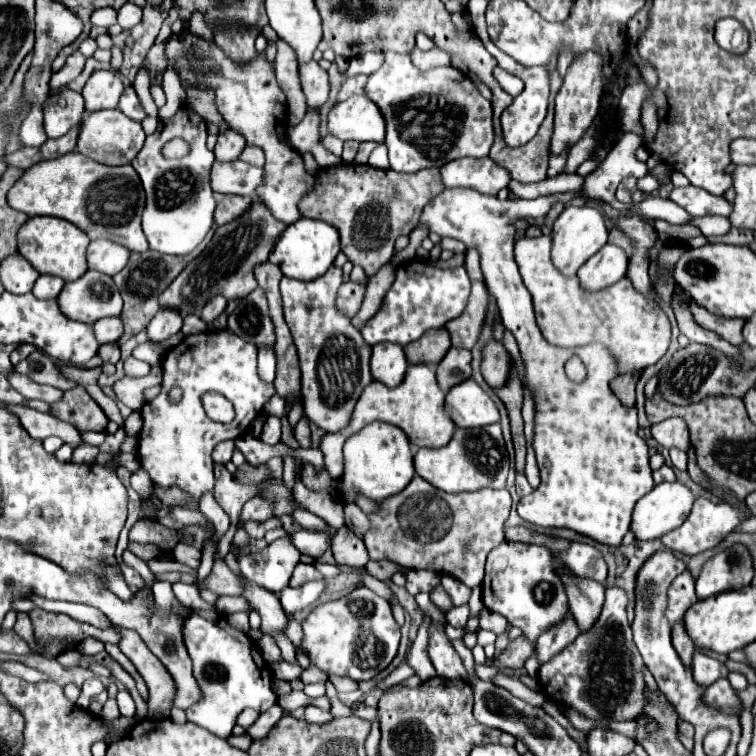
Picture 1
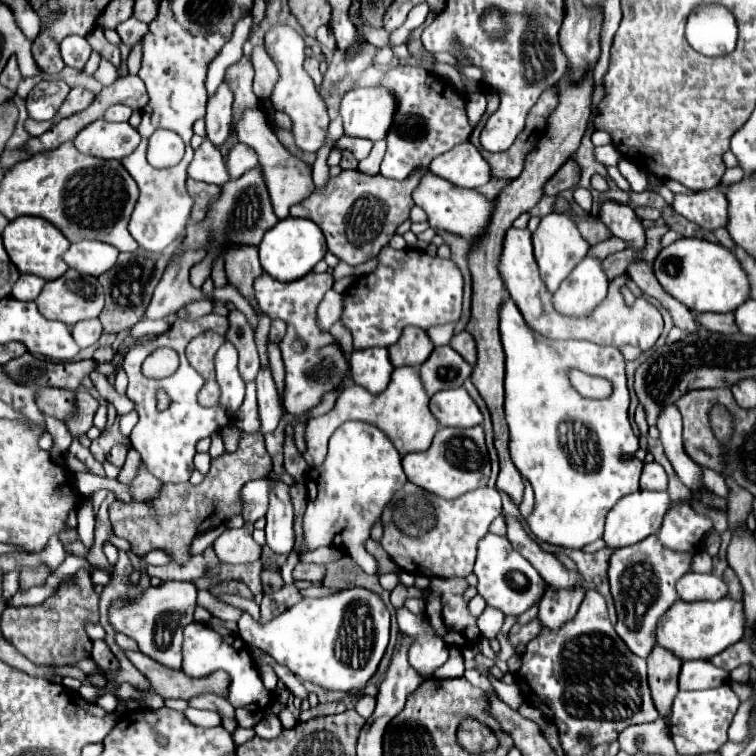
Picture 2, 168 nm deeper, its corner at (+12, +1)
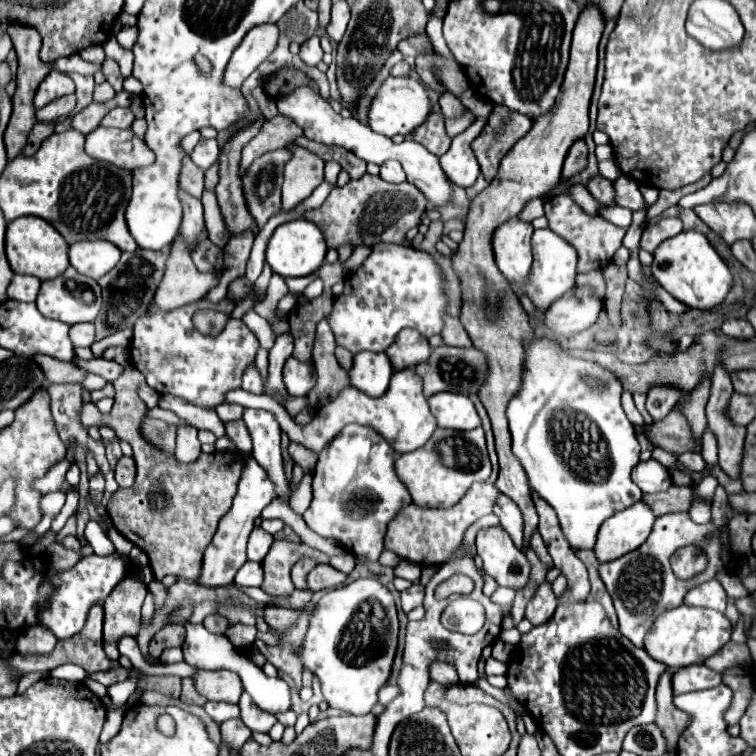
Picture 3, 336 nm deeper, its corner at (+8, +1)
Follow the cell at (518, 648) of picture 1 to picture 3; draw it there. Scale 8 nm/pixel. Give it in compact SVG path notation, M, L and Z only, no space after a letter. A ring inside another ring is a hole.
M544 581L544 583L536 589L534 597L530 599L530 603L528 603L528 607L526 607L526 619L528 619L532 625L546 623L546 621L554 615L556 607L558 607L558 599L556 599L550 583Z

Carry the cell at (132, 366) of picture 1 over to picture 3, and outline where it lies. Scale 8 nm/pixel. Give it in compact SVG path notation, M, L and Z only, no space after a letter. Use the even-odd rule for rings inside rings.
M126 365L124 373L114 381L116 401L110 413L100 413L96 405L88 403L82 407L84 427L108 425L120 439L126 439L134 449L136 481L130 489L118 489L108 501L108 515L114 527L132 543L142 547L150 557L150 567L156 579L176 575L188 581L200 579L202 555L210 545L218 521L228 513L236 495L236 485L244 467L244 453L200 453L192 463L180 463L174 453L162 451L160 447L146 441L140 433L142 421L146 419L148 407L138 395L144 375Z

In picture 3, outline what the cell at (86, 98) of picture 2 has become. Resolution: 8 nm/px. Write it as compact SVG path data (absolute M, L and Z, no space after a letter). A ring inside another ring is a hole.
M66 95L60 99L54 99L52 103L48 103L46 107L36 111L36 119L38 121L54 121L58 117L68 117L74 111L76 105L76 97L74 95Z

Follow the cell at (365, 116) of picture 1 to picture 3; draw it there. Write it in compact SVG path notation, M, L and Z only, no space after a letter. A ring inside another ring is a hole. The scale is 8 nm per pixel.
M388 77L370 105L370 125L372 131L382 135L410 135L416 127L420 127L432 111L432 101L428 97L426 85L410 77Z

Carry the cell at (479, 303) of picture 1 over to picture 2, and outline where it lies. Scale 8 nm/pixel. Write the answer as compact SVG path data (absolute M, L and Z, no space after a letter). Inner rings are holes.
M456 323L436 325L436 327L430 327L426 333L428 333L428 337L432 339L434 345L448 345L450 339L454 337L454 325L456 325Z

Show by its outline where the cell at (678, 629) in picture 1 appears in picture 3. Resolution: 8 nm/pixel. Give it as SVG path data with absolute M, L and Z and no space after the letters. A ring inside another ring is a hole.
M664 673L658 689L656 689L656 703L658 703L658 713L656 713L656 725L662 729L662 735L666 739L668 745L668 753L676 753L676 743L682 735L682 731L690 725L690 715L686 715L684 711L676 709L672 703L672 681L670 675Z

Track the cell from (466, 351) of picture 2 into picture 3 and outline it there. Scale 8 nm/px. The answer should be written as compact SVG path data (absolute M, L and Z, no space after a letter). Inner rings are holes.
M444 315L444 327L440 331L440 337L446 345L456 345L456 347L470 347L472 345L472 341L470 341L468 333L464 331L458 317Z

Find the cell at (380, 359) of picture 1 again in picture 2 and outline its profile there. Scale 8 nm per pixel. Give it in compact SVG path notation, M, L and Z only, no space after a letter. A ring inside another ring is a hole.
M370 347L352 353L350 369L352 369L352 381L356 385L362 385L372 393L380 393L388 387L394 367L384 347Z

